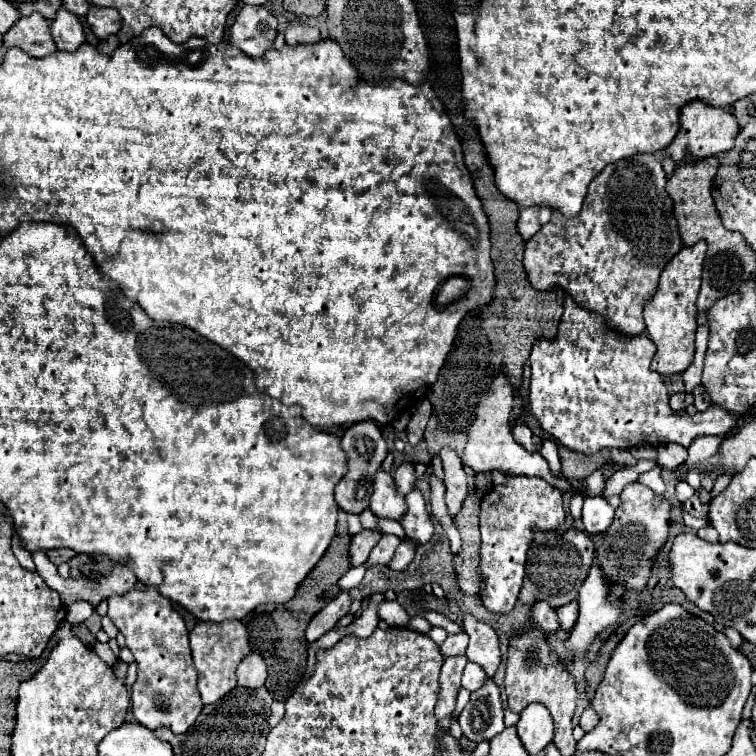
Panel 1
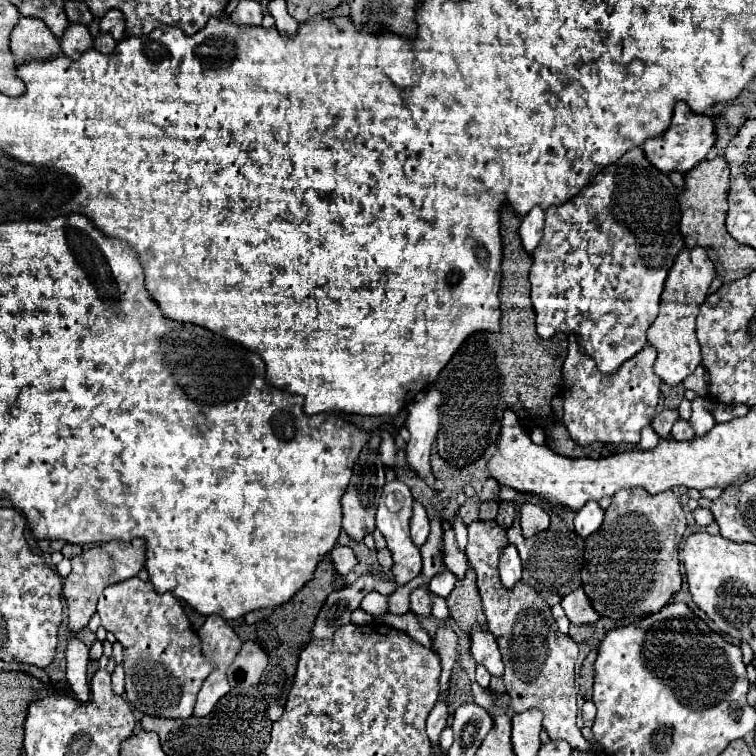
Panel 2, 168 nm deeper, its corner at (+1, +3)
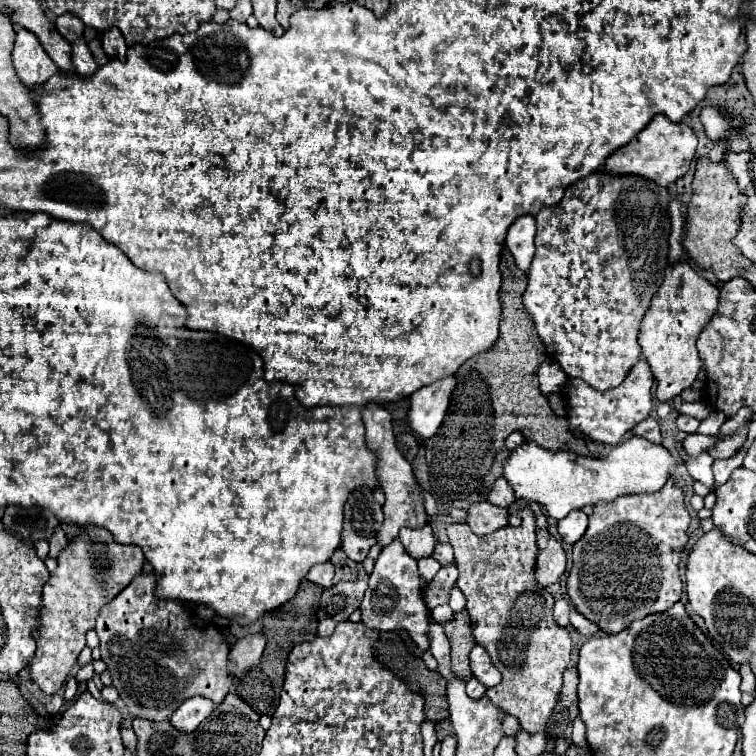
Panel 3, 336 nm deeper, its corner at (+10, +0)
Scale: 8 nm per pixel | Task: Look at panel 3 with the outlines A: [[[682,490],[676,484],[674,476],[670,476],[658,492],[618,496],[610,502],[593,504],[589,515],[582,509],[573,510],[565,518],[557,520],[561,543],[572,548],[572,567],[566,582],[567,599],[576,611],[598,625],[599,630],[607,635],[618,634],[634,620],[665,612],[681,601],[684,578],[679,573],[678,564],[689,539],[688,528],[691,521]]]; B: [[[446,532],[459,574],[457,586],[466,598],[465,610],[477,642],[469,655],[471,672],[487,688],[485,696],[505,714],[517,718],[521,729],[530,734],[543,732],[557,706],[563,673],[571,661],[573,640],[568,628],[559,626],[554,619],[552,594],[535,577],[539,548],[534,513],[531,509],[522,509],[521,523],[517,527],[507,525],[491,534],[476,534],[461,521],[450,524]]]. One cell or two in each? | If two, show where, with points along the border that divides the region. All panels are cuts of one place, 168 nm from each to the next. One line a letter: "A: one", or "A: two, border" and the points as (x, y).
A: two, border (588, 515), (585, 531), (571, 547)
B: two, border (477, 643), (485, 650), (491, 663), (501, 675), (499, 682), (487, 689)

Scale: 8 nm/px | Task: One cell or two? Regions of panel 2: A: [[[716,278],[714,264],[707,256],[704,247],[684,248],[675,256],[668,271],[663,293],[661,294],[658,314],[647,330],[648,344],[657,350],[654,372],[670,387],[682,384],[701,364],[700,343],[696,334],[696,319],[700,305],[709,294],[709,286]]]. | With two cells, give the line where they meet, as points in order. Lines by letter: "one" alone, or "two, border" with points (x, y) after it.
A: one

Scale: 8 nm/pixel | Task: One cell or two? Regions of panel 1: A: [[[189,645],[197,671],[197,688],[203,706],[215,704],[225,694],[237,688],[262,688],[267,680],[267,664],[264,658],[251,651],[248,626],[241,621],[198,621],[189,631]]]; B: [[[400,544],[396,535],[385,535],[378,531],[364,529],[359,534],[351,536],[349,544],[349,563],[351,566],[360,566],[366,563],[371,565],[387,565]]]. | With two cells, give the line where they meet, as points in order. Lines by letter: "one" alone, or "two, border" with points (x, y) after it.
A: two, border (251, 652), (236, 666), (235, 676), (237, 685)
B: two, border (383, 534), (371, 548), (366, 563)

